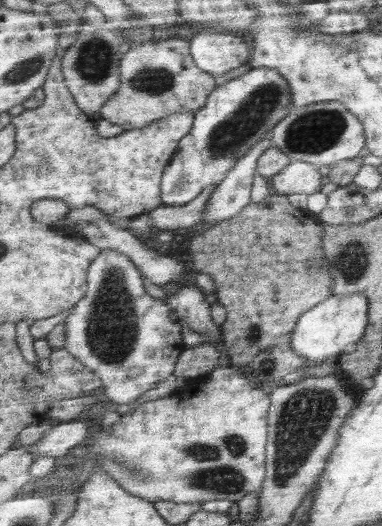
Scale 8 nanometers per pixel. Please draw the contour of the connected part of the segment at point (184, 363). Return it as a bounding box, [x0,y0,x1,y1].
[175,343,219,381]

